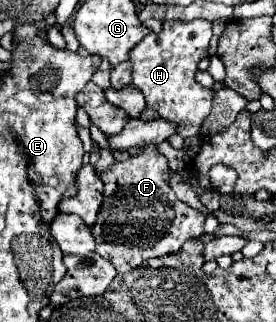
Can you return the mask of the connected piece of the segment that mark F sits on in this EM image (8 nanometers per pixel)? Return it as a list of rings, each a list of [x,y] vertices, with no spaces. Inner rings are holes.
[[[154,144],[146,146],[140,156],[128,158],[124,162],[114,162],[108,170],[100,172],[98,176],[104,182],[104,204],[100,206],[96,224],[92,226],[92,236],[96,240],[96,252],[106,260],[110,260],[112,266],[118,270],[118,274],[134,270],[144,260],[178,252],[186,240],[198,238],[202,234],[204,216],[176,198],[176,194],[168,184],[172,170],[166,158],[154,148]]]

